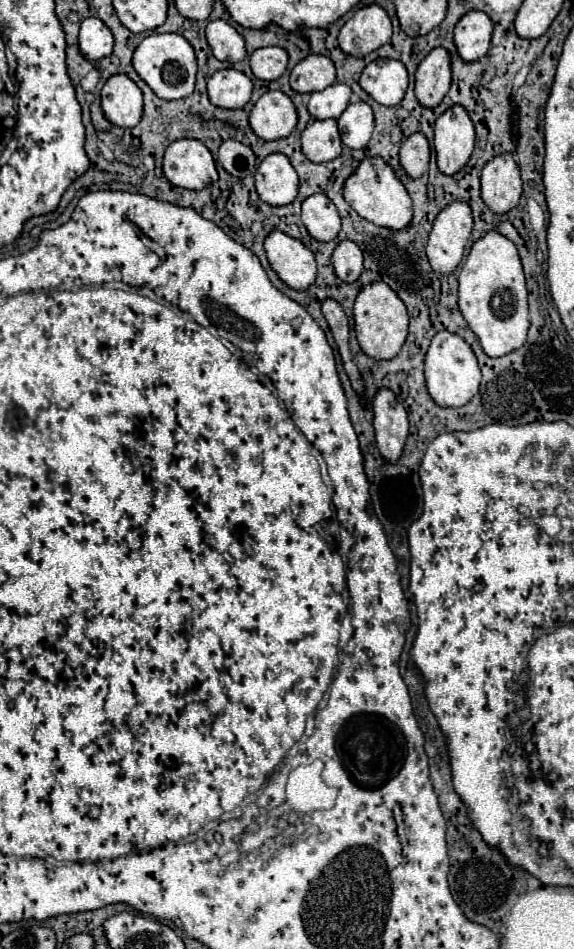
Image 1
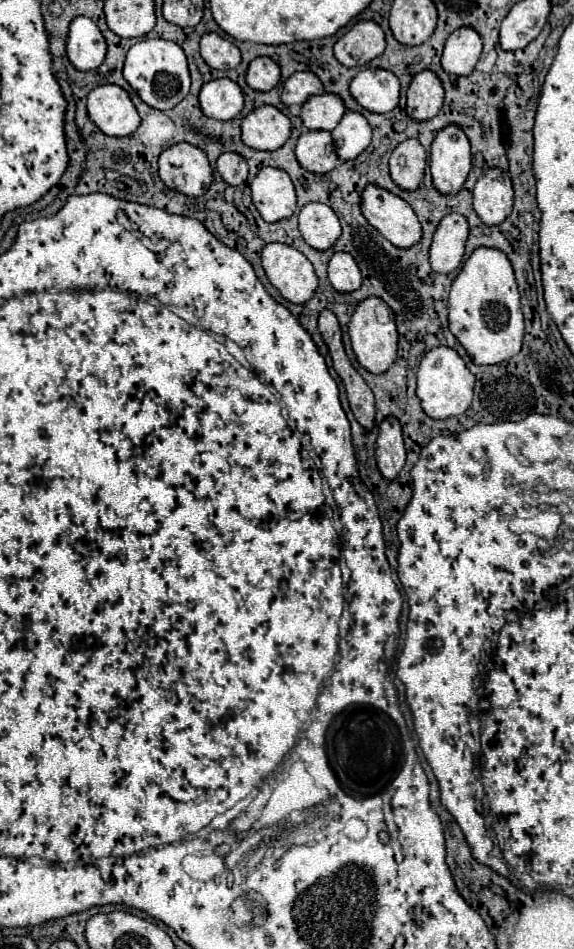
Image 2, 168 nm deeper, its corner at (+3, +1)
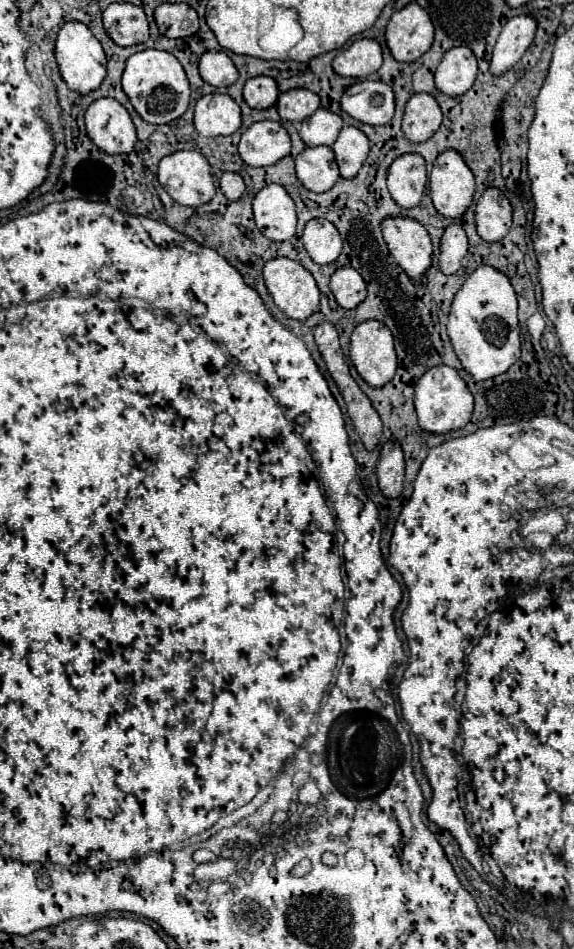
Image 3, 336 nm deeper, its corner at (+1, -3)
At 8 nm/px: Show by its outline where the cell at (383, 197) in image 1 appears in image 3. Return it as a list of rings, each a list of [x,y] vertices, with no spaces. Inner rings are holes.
[[[388,217],[380,227],[390,255],[414,283],[420,283],[432,261],[432,243],[424,225],[410,217]]]

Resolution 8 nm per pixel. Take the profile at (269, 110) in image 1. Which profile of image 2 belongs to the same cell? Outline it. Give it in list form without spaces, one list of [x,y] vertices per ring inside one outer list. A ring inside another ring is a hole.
[[[264,105],[242,119],[242,143],[256,151],[276,151],[290,137],[290,119],[272,105]]]

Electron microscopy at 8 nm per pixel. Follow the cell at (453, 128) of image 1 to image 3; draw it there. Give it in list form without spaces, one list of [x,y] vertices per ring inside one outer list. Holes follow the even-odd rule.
[[[444,151],[430,173],[430,197],[440,215],[462,215],[474,195],[474,175],[458,151]]]

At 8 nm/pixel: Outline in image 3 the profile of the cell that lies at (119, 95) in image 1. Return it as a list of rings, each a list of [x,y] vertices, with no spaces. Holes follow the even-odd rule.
[[[110,97],[96,99],[88,107],[86,131],[94,145],[106,153],[130,153],[138,141],[136,127],[128,111],[120,101]]]

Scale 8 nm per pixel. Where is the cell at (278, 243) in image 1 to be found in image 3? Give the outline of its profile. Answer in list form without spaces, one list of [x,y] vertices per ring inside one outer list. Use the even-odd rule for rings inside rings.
[[[276,257],[264,265],[264,283],[274,303],[292,319],[306,319],[320,305],[320,291],[314,277],[298,261]]]

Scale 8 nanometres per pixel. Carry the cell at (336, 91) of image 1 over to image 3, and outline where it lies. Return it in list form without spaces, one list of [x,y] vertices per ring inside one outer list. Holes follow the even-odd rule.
[[[320,107],[300,123],[300,137],[308,147],[332,145],[342,129],[342,117]]]

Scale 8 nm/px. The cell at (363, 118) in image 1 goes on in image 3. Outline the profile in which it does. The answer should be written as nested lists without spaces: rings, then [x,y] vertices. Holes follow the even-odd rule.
[[[344,127],[332,149],[340,167],[340,175],[344,179],[350,179],[358,173],[364,159],[368,157],[370,141],[358,127]]]

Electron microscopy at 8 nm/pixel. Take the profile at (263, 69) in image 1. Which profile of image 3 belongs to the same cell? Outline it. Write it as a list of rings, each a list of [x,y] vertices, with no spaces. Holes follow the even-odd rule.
[[[258,75],[246,81],[244,85],[244,99],[254,109],[272,107],[278,97],[278,85],[268,75]]]

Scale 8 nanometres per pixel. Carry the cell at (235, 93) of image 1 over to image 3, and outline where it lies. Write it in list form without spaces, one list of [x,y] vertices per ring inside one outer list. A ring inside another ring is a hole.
[[[226,93],[204,95],[194,107],[194,127],[202,137],[232,135],[240,129],[240,107]]]

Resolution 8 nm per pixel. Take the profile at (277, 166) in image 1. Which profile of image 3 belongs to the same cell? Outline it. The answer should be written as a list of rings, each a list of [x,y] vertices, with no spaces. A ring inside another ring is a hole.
[[[266,185],[254,197],[254,221],[272,241],[286,241],[296,231],[296,207],[288,191],[278,185]]]

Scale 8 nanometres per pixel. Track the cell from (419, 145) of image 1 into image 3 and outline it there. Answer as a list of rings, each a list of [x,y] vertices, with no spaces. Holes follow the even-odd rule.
[[[400,155],[388,169],[388,191],[400,207],[418,205],[426,189],[426,181],[428,177],[422,155]]]

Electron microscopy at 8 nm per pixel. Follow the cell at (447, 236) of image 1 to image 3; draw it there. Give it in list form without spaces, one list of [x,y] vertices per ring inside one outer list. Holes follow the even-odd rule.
[[[450,223],[444,229],[442,241],[440,241],[440,257],[438,267],[444,275],[454,275],[462,267],[462,259],[468,251],[468,237],[462,225]]]

